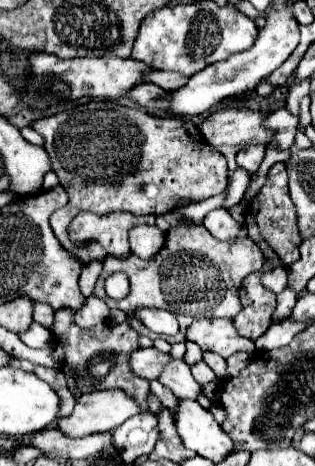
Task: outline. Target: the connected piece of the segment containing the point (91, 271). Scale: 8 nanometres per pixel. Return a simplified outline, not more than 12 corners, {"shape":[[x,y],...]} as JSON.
{"shape":[[90,261],[80,275],[80,291],[92,295],[102,261]]}

